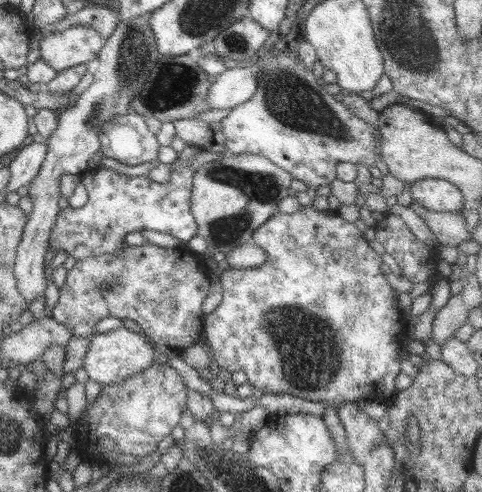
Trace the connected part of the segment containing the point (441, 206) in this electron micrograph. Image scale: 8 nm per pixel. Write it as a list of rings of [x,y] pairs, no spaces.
[[[422,179],[410,185],[412,202],[431,212],[460,212],[463,208],[461,192],[449,182],[440,179]]]

